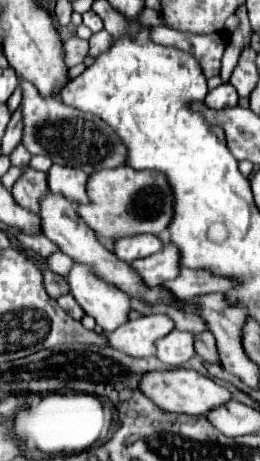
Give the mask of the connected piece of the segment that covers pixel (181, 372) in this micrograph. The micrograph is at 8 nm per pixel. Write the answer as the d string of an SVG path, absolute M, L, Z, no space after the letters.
M177 368L177 370L153 370L143 374L139 380L139 392L145 394L149 400L153 400L161 410L165 412L177 412L177 414L191 414L191 416L205 416L215 406L231 400L231 392L219 384L215 384L211 378L197 374L195 370Z

